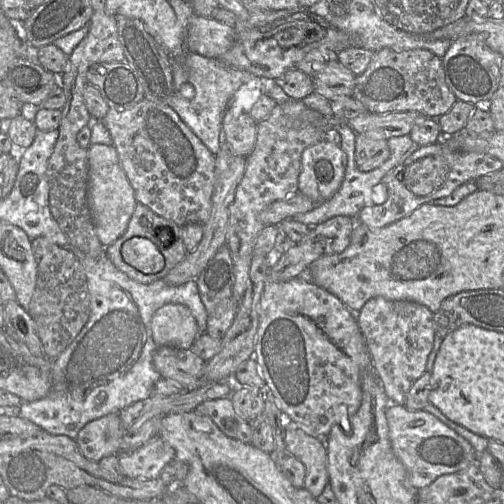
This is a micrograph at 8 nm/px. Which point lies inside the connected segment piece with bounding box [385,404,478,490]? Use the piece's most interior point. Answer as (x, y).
(428, 448)

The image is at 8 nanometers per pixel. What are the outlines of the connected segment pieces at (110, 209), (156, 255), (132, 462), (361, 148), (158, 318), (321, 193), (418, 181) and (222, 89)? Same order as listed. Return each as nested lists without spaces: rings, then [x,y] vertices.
[[[90,144],[88,150],[88,206],[96,234],[104,247],[110,246],[127,229],[137,204],[134,189],[123,170],[116,148],[112,145]]]
[[[134,236],[121,248],[126,263],[145,274],[160,272],[165,266],[165,258],[158,247],[148,238]]]
[[[160,435],[132,452],[119,454],[123,475],[138,479],[158,478],[162,469],[174,459],[175,449]]]
[[[356,134],[355,161],[358,170],[369,172],[382,165],[390,156],[387,139]]]
[[[166,304],[152,317],[152,335],[159,346],[190,349],[198,336],[198,325],[191,310],[182,304]]]
[[[327,140],[305,148],[301,155],[298,192],[314,202],[331,198],[341,186],[347,155],[340,146]]]
[[[428,156],[413,163],[405,173],[404,184],[417,196],[427,196],[446,182],[450,167],[441,156]]]
[[[187,52],[181,58],[172,59],[172,66],[174,92],[168,106],[178,113],[182,121],[216,155],[221,148],[223,115],[230,112],[234,117],[239,117],[243,113],[249,113],[254,103],[264,94],[262,77],[244,70],[228,67],[218,59],[207,58],[192,52]]]

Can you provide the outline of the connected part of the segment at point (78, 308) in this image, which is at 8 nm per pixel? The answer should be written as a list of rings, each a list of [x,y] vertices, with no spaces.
[[[47,237],[32,240],[37,262],[37,281],[28,313],[36,323],[45,356],[57,358],[80,333],[90,316],[90,295],[84,268],[70,249],[61,247]]]

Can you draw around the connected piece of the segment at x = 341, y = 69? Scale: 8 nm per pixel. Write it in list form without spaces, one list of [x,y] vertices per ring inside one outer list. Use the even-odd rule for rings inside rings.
[[[330,61],[312,81],[314,92],[331,101],[341,96],[352,97],[356,75],[339,61]]]

